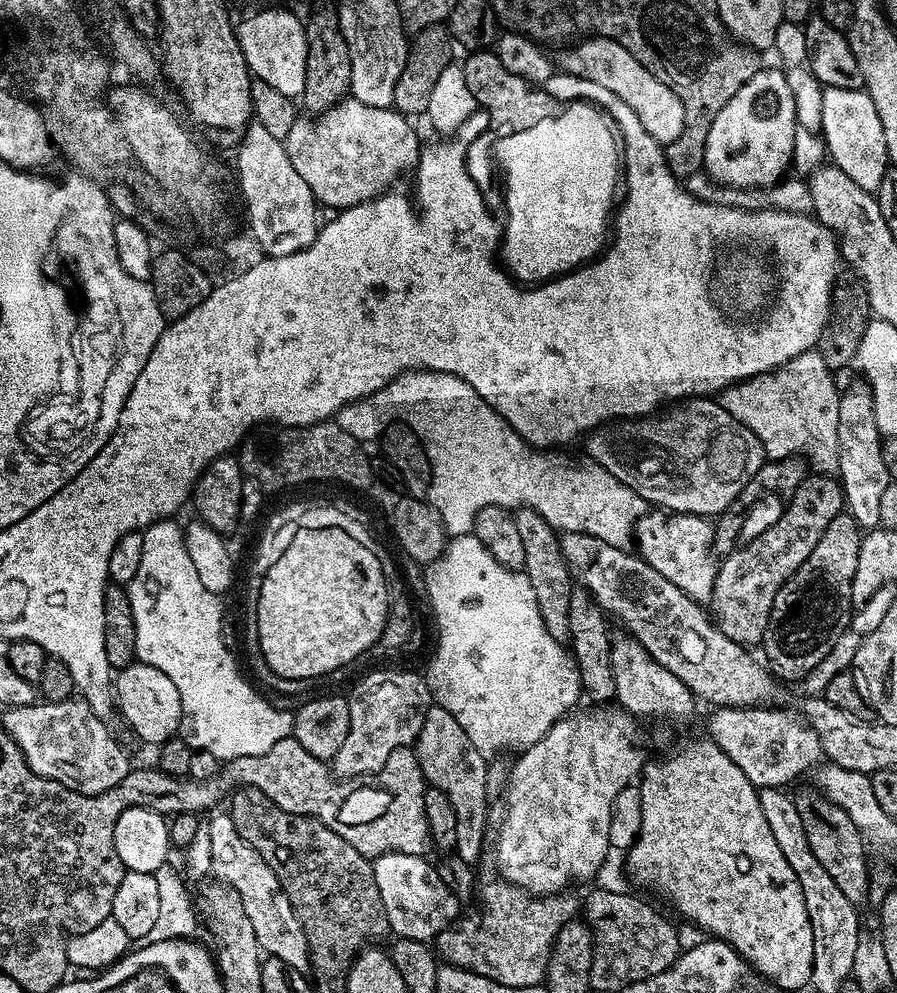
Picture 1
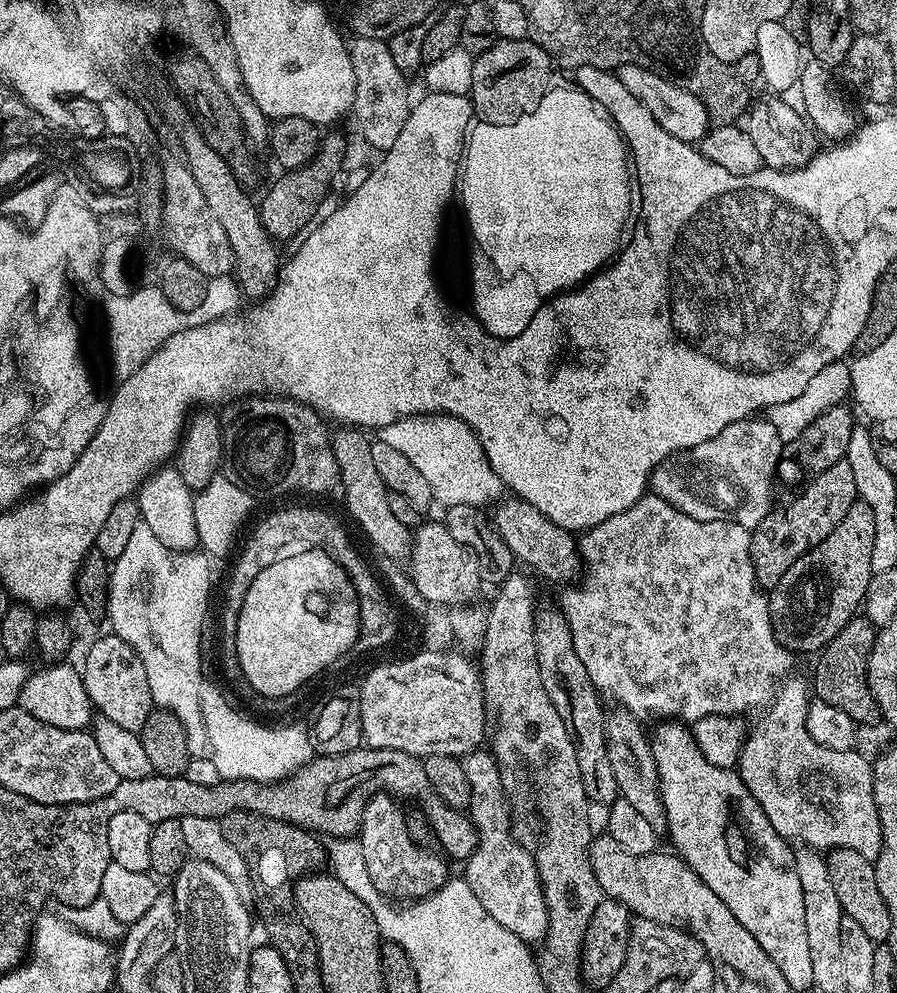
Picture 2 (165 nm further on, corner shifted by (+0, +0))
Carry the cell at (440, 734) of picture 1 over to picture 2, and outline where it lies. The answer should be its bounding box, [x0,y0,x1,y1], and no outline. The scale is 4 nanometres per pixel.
[462,750,548,946]

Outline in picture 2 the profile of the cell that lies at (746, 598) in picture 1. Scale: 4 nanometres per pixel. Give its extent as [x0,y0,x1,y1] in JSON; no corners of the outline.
[751,458,858,590]

